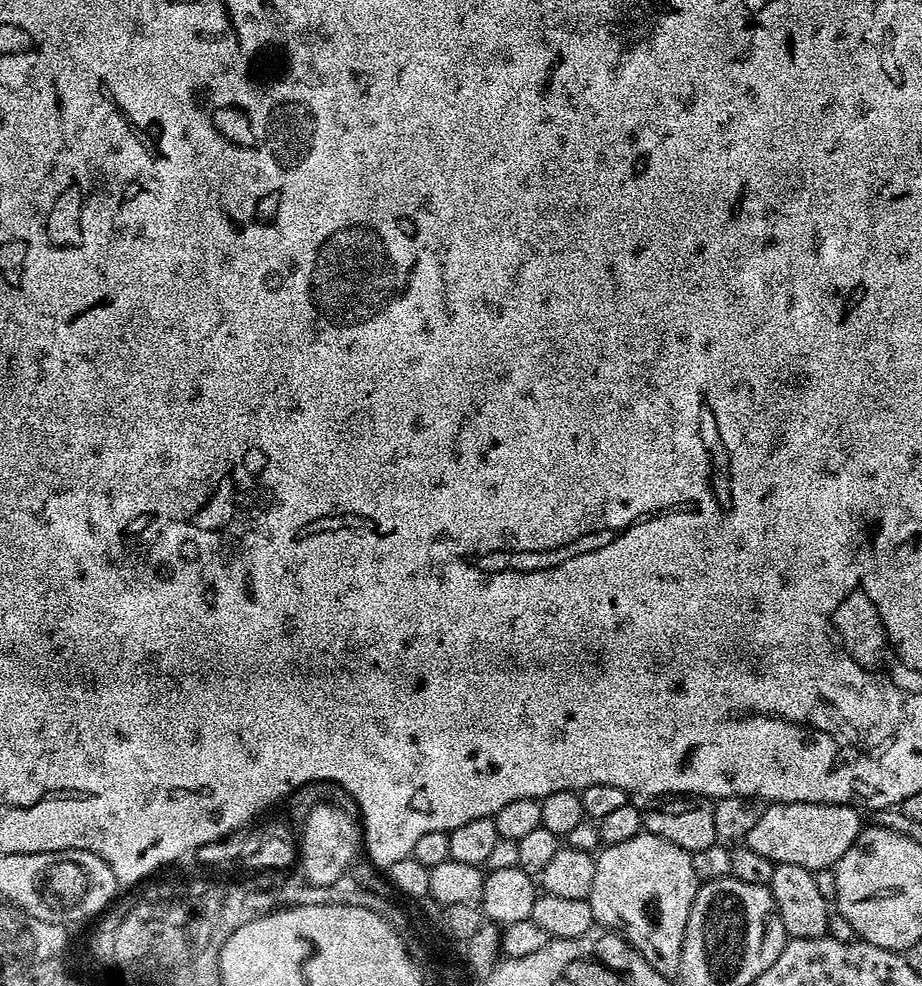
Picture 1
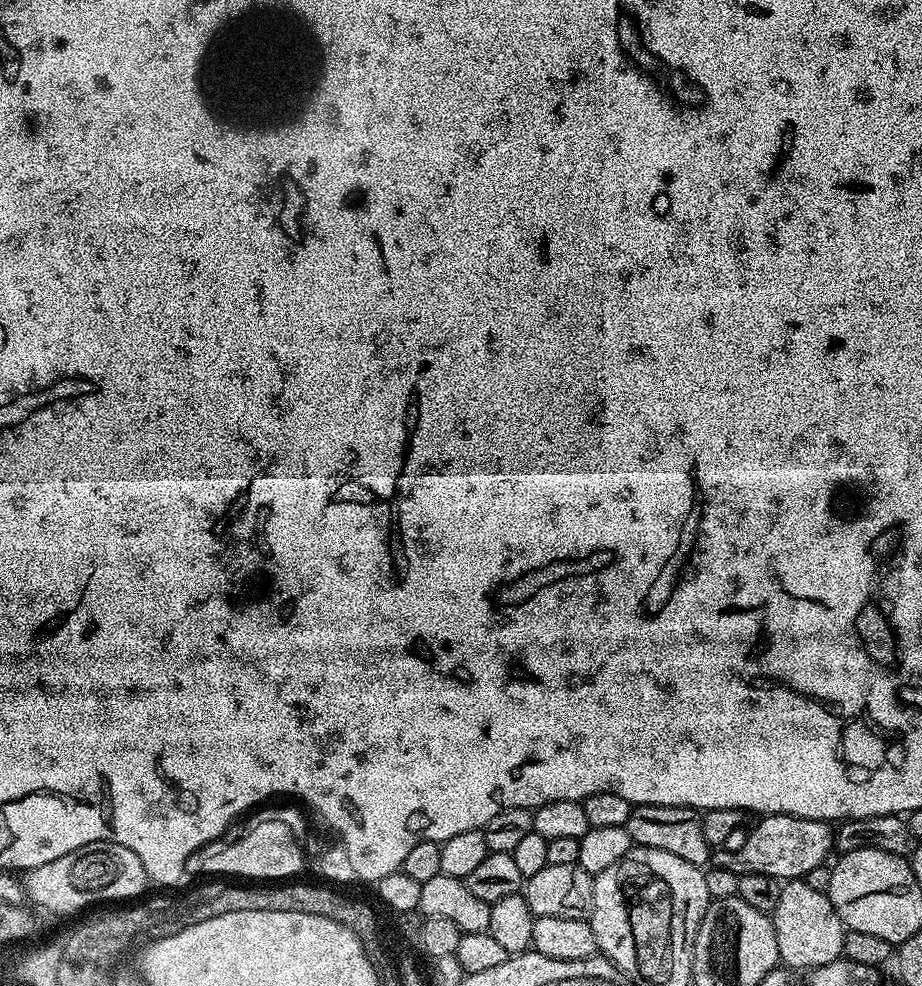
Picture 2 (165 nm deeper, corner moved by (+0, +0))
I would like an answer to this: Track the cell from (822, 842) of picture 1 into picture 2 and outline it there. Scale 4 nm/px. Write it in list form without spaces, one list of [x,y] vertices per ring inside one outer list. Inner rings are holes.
[[[765,815],[752,828],[752,833],[739,841],[740,849],[737,852],[728,852],[732,850],[720,850],[715,853],[714,864],[717,868],[725,868],[735,872],[737,876],[742,877],[746,874],[766,874],[772,876],[775,880],[781,882],[785,880],[798,880],[814,866],[825,863],[834,852],[834,828],[827,820],[811,820],[810,818],[798,818],[797,816],[769,816]]]

